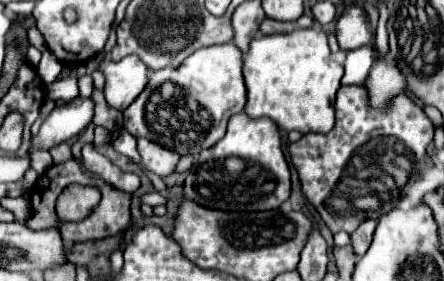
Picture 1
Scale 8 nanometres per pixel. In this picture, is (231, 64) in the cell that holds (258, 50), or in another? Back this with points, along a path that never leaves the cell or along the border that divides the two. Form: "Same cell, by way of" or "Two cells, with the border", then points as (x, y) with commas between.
Two cells, with the border (244, 54), (244, 57), (242, 58), (242, 74), (244, 77), (247, 92), (244, 112)

